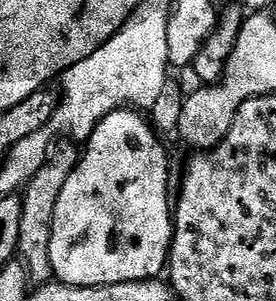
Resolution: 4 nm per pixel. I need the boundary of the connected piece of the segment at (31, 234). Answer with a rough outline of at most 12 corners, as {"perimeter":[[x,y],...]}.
{"perimeter":[[57,141],[22,191],[18,258],[51,283],[54,208],[82,157]]}

